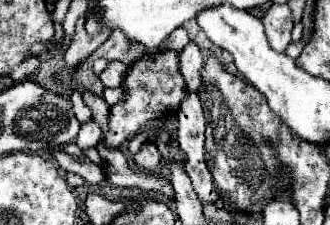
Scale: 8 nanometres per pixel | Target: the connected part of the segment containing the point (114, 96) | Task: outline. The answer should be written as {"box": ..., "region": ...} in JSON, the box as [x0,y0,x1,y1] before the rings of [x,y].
{"box":[103,87,124,107],"region":[[[121,87],[118,88],[105,88],[103,91],[103,99],[111,107],[117,102],[121,102],[124,98],[124,92]]]}

